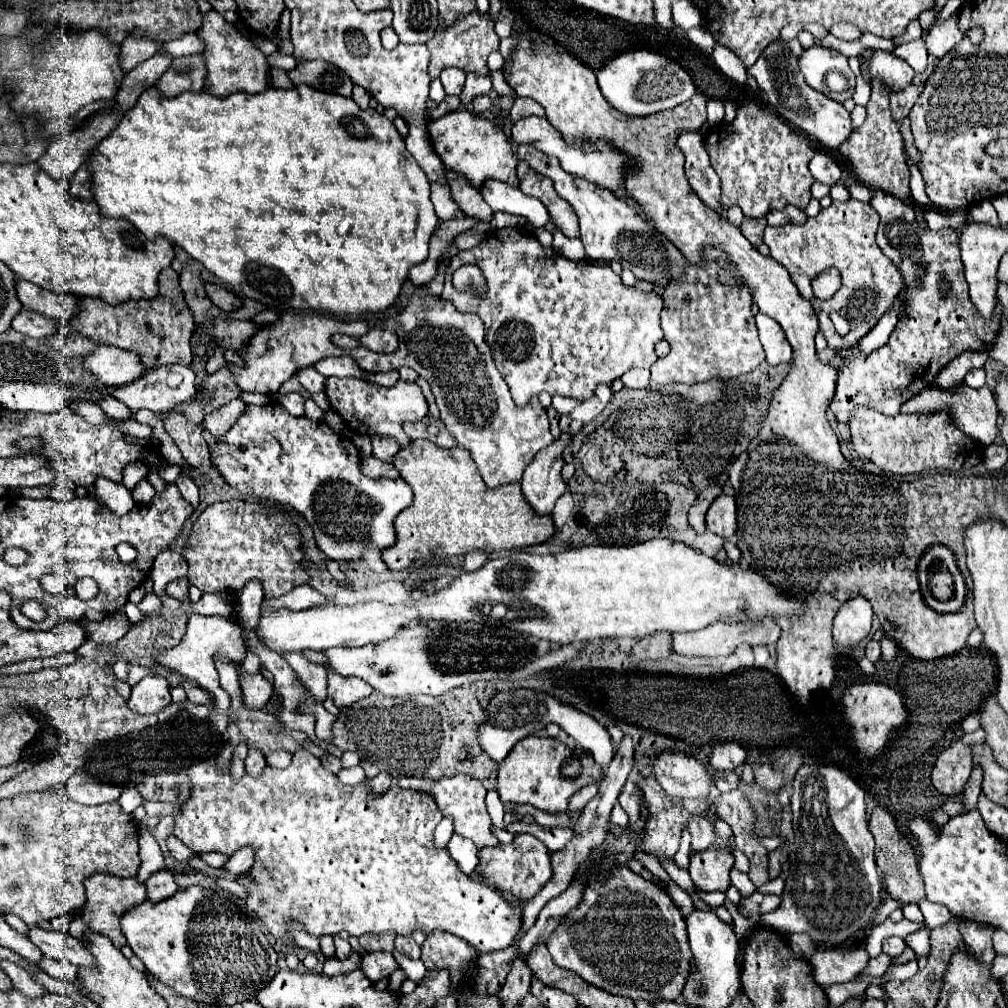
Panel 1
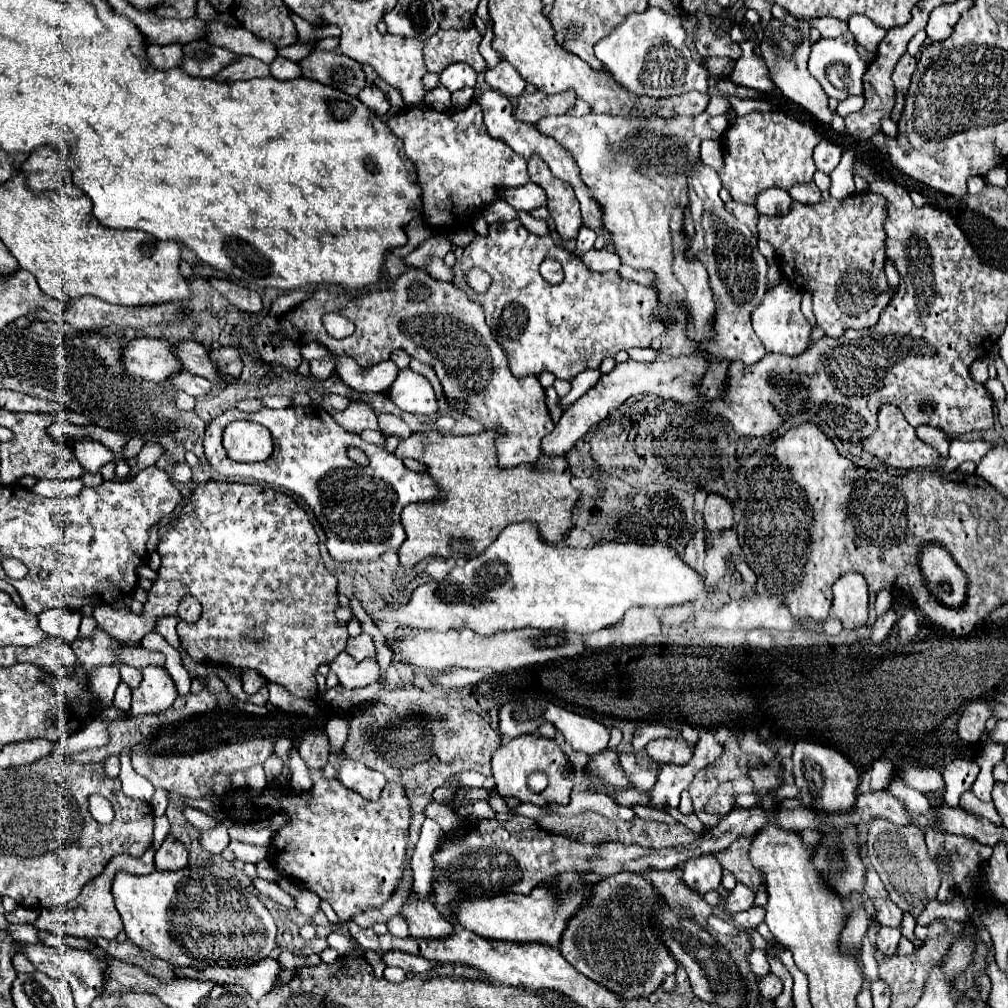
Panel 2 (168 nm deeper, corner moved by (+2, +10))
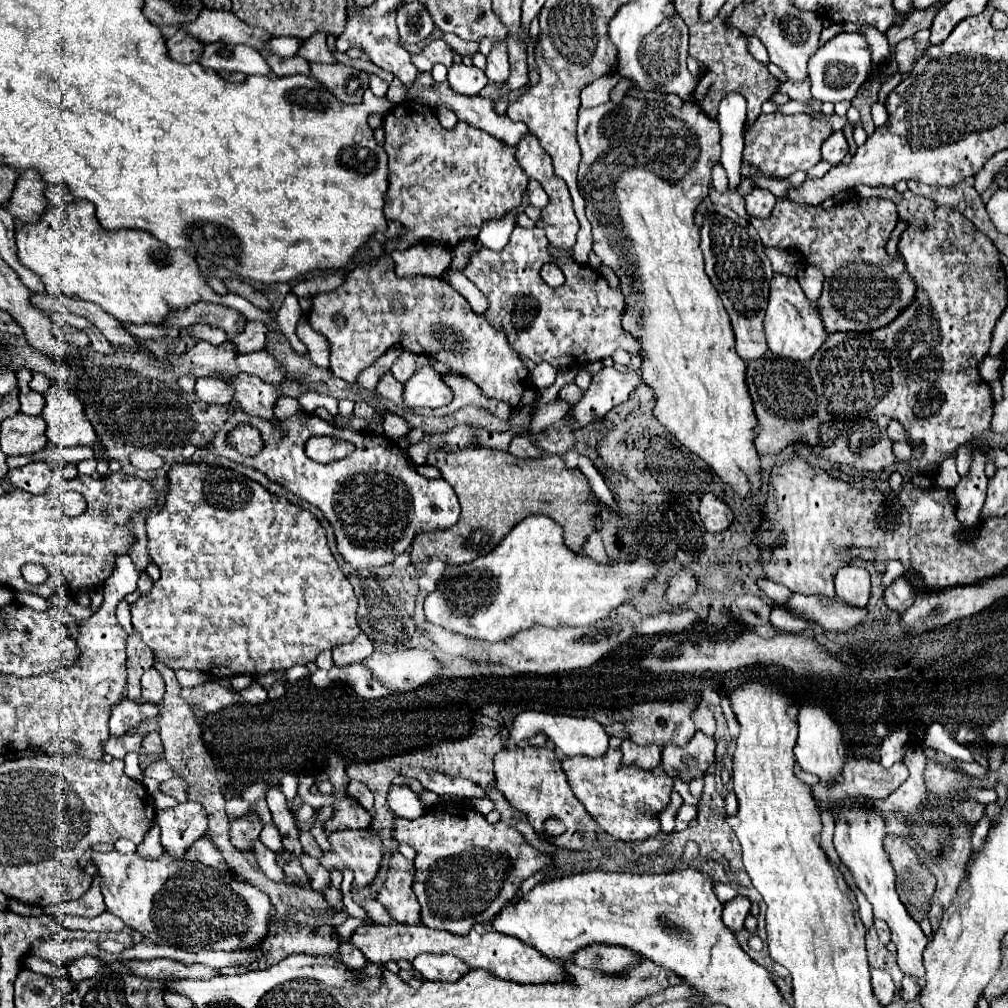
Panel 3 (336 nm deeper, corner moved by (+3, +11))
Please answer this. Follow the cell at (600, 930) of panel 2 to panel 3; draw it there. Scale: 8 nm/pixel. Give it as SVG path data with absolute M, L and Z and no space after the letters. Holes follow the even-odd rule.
M590 944L574 952L572 962L580 968L602 970L606 974L624 974L638 966L644 958L634 952L626 950L624 946L608 946L608 944Z

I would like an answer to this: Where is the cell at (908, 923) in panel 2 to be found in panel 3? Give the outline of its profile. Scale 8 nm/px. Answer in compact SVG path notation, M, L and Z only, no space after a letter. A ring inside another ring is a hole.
M906 976L902 982L902 998L904 1000L916 1000L920 994L920 984L914 980L914 976Z

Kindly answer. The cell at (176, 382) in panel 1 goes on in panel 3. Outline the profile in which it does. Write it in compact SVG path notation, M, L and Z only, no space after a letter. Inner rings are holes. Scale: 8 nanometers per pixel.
M196 378L196 396L208 404L232 402L232 390L222 378Z

